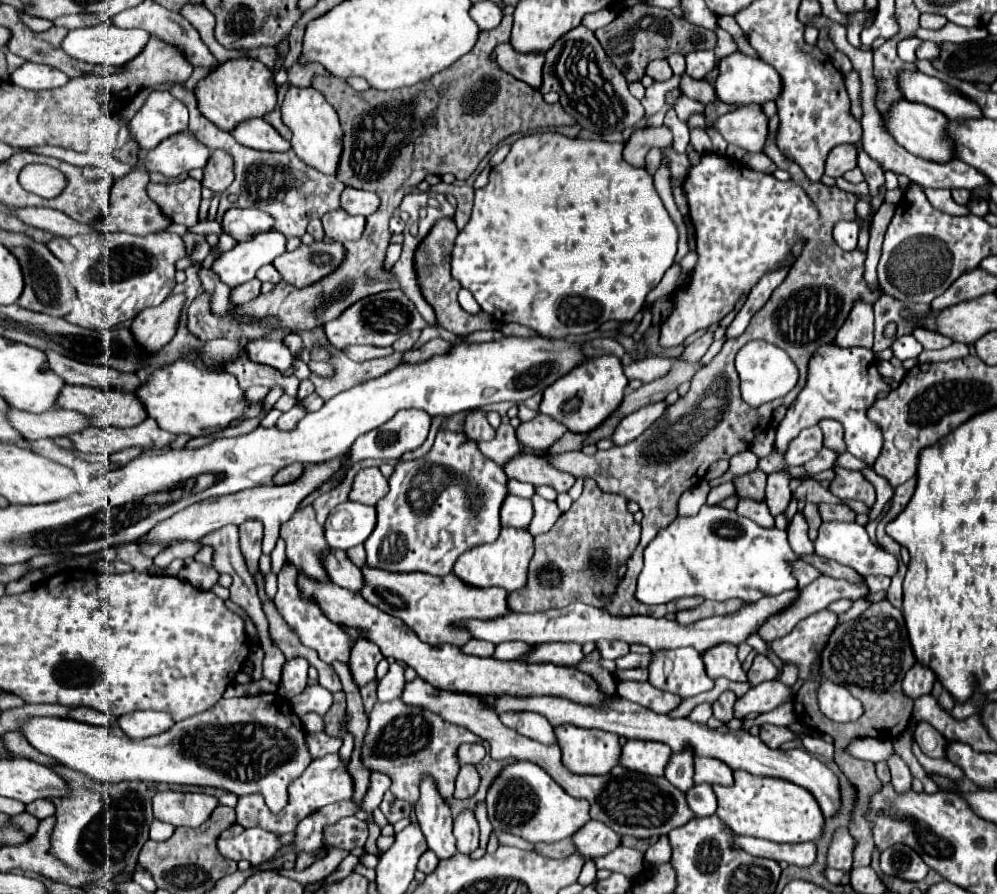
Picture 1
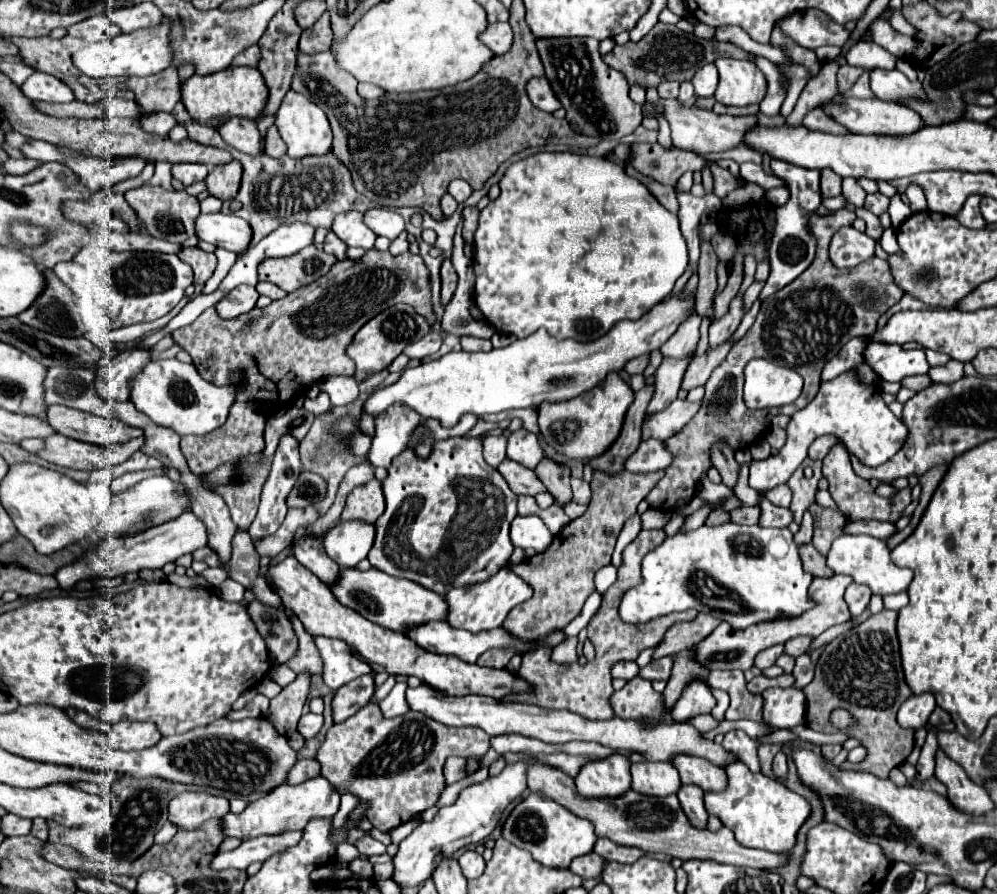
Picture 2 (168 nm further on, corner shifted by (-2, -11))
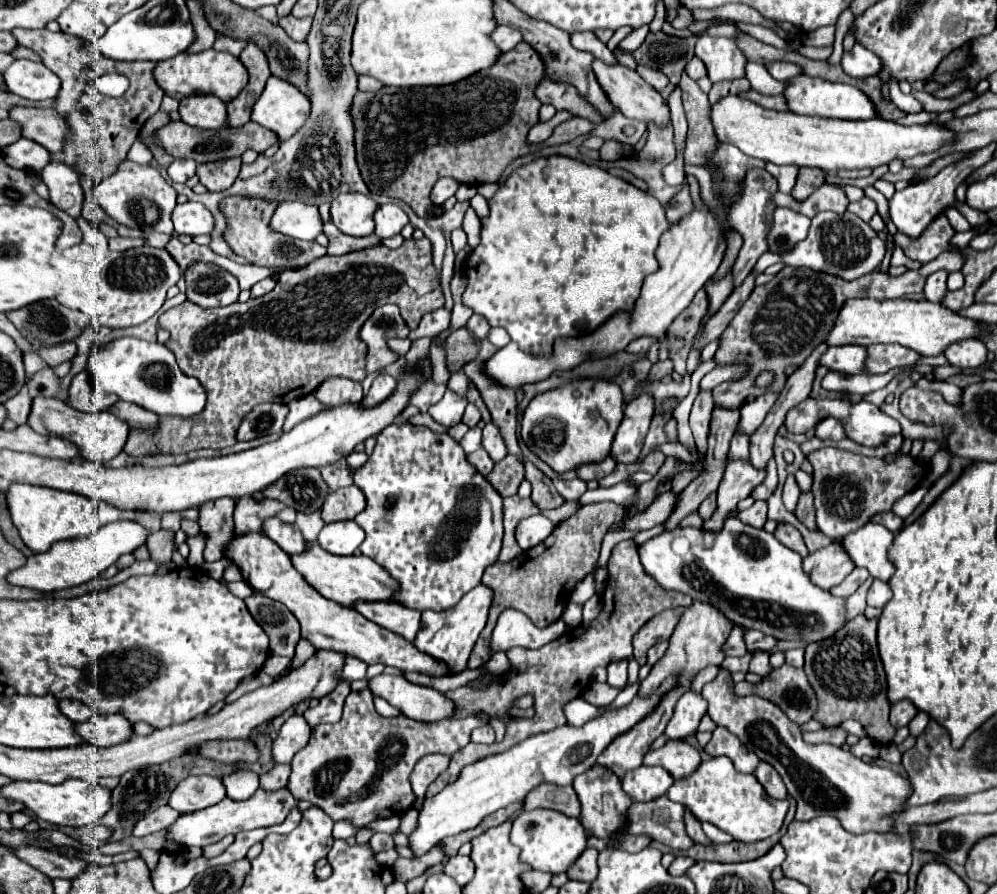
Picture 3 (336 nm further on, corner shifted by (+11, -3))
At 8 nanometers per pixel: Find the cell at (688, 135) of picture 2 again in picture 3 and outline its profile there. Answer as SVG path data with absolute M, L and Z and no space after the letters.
M594 60L592 62L592 70L596 74L596 80L600 82L602 90L608 94L608 100L614 104L614 108L618 108L626 118L634 118L634 120L644 120L644 122L656 122L658 126L666 124L670 118L670 110L666 106L666 102L662 100L660 92L654 90L650 84L646 84L636 70L630 70L622 64L606 64L602 60Z

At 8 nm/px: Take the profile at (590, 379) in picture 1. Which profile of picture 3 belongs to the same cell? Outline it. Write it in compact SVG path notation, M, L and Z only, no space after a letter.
M606 380L568 382L556 390L534 396L522 416L524 444L554 472L564 474L584 464L602 462L610 454L612 440L624 418L622 390Z

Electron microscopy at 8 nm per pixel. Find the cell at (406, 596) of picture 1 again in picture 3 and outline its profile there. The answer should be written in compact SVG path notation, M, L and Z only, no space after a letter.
M318 542L308 544L308 550L302 554L294 554L290 556L294 568L308 580L308 584L312 588L316 588L324 598L334 600L342 606L352 606L356 600L384 600L390 602L388 598L392 598L394 590L396 590L396 582L390 578L390 574L386 574L384 568L380 568L372 558L362 556L362 554L352 554L352 556L334 556L326 550L322 550L322 546Z

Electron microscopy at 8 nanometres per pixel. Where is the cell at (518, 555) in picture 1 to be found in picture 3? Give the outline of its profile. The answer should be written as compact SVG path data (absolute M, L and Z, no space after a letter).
M480 584L474 590L470 590L468 594L464 594L464 598L454 608L450 608L446 612L424 610L422 612L422 628L420 628L420 634L416 634L416 638L414 638L414 646L420 652L430 654L438 662L446 664L448 674L462 672L466 668L468 656L474 648L474 642L478 640L480 632L486 626L490 604L492 604L492 590L486 588L484 584Z

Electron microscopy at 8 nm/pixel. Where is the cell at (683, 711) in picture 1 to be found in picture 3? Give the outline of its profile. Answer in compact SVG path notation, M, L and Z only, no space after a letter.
M790 664L776 668L758 686L748 684L746 680L736 684L736 694L738 696L756 694L760 698L766 698L774 702L780 710L784 710L784 714L798 724L812 720L818 708L818 698L816 692L812 692L808 676L804 674L802 668L794 668Z

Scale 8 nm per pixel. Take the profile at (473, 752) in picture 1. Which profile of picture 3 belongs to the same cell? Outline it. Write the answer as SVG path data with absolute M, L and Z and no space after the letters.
M432 754L432 756L424 756L412 770L412 790L418 798L422 798L430 786L430 782L436 780L436 776L440 776L440 772L448 766L448 756L442 754Z

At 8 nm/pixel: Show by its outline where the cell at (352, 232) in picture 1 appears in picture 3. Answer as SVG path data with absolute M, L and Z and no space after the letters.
M360 192L338 194L332 200L332 222L350 236L370 236L374 232L374 212L378 202Z

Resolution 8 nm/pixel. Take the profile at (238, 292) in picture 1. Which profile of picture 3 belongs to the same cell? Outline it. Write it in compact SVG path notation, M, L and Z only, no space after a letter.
M206 262L190 264L184 270L184 280L188 300L204 308L228 306L236 302L240 294L238 280L230 272L220 270L214 264Z

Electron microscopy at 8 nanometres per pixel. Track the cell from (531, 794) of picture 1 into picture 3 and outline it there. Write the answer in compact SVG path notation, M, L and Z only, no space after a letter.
M556 810L520 812L510 832L510 842L522 850L520 852L522 862L530 864L534 870L542 870L550 874L568 872L568 866L572 866L576 858L580 858L580 854L584 852L586 840L588 840L588 834L580 824L580 820L564 816Z

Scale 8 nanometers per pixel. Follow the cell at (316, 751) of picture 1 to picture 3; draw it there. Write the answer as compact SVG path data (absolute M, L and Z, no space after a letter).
M276 764L270 772L260 776L260 788L262 790L280 790L280 788L286 788L288 776L290 776L290 766Z

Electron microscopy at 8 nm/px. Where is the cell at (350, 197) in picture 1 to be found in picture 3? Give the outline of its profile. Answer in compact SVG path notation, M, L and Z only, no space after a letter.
M382 204L374 214L374 222L376 222L376 234L382 238L390 238L400 234L410 220L408 214L398 204Z

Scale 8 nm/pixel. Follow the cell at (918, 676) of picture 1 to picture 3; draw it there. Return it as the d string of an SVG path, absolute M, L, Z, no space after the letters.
M908 700L896 702L896 704L892 704L892 710L890 710L890 722L894 728L908 726L910 720L916 716L916 712L918 710L912 706L912 702L908 702Z

